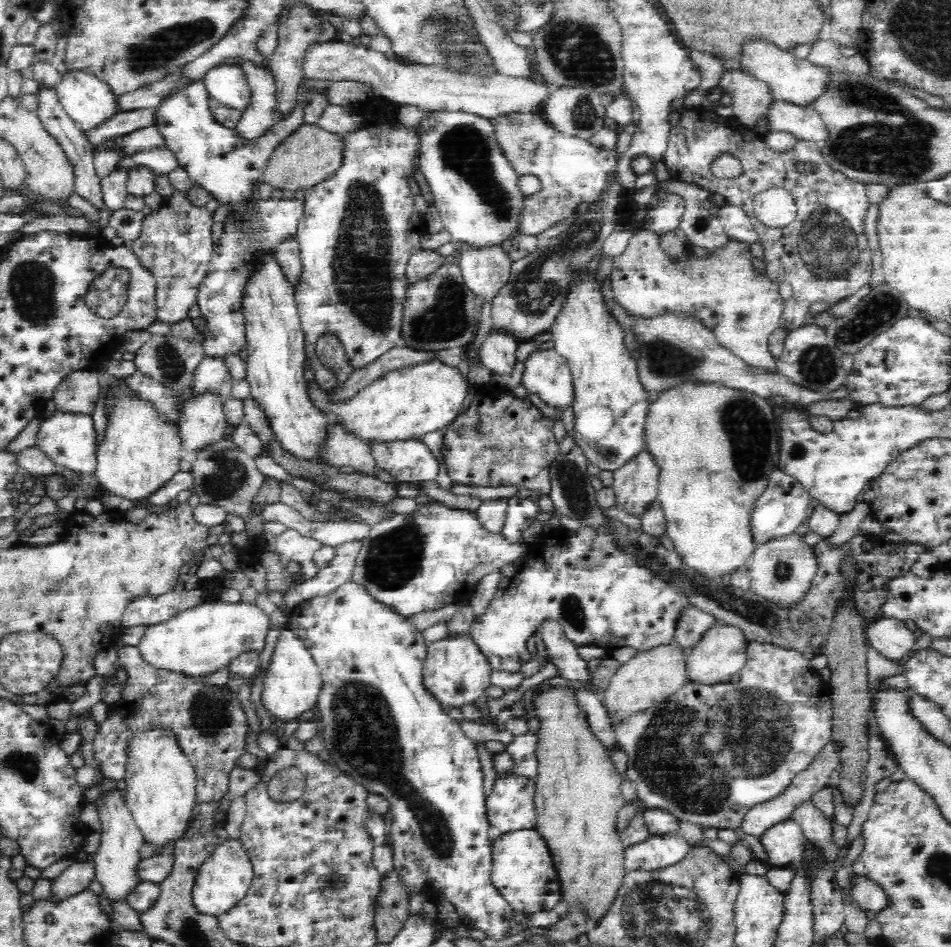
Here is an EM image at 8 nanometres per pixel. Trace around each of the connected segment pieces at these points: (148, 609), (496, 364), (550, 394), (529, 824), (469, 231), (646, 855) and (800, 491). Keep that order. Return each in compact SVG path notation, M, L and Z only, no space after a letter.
M201 584L190 592L177 594L171 591L160 596L138 597L126 606L122 625L123 627L144 626L148 628L170 620L185 609L214 599L217 599L217 594L212 596Z
M492 316L492 326L479 348L479 359L492 374L510 375L516 362L515 350L521 340L494 323L494 320Z
M536 344L523 362L522 384L528 392L537 394L549 406L558 406L562 409L570 406L573 397L572 376L566 359L560 356L554 347L540 348Z
M512 771L495 772L495 781L492 792L487 797L488 819L492 826L500 832L510 832L516 829L535 828L535 779L516 774Z
M434 110L420 118L413 132L417 139L417 160L420 170L434 195L433 203L440 211L443 227L452 234L452 242L457 245L484 246L500 244L512 235L518 234L516 223L522 192L517 184L518 177L512 173L494 139L490 119L468 112Z
M679 830L648 835L644 842L624 848L624 868L631 871L664 868L683 860L690 849L690 842Z
M778 468L772 469L766 490L758 497L751 514L752 531L756 544L776 537L785 537L800 524L807 521L806 512L810 506L810 496L796 477Z

